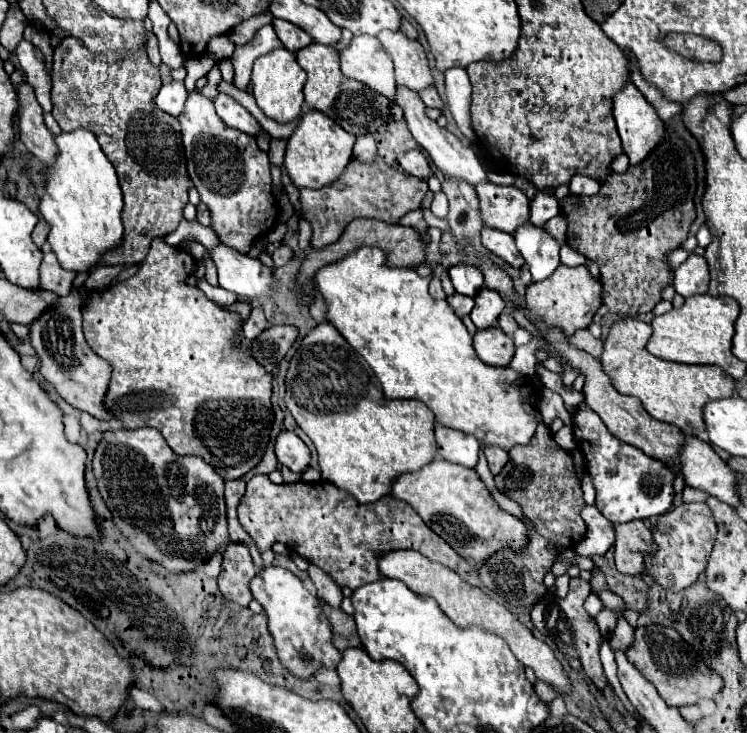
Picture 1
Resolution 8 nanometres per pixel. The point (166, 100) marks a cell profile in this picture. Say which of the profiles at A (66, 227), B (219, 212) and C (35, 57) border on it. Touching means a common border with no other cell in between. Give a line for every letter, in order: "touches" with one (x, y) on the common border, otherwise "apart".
A: apart
B: touches (183, 105)
C: apart

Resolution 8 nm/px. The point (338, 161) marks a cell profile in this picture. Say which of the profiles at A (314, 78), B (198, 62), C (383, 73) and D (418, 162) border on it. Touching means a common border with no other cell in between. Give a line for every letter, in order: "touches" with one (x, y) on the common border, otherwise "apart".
A: touches (332, 119)
B: apart
C: apart
D: apart

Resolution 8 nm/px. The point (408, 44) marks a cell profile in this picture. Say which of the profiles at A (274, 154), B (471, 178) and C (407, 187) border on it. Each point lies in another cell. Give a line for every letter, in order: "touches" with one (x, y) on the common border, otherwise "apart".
A: apart
B: touches (408, 88)
C: apart

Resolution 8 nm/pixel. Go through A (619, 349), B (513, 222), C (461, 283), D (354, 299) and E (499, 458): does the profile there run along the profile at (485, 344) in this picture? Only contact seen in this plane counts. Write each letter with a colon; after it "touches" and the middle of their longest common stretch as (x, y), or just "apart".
A: apart
B: apart
C: apart
D: touches (482, 360)
E: apart

